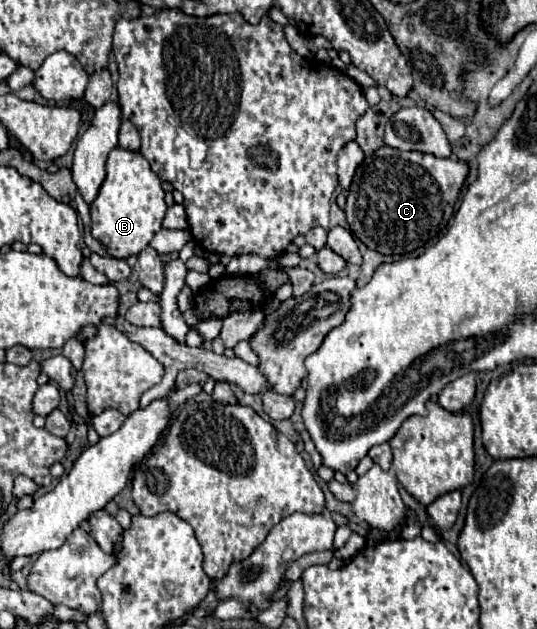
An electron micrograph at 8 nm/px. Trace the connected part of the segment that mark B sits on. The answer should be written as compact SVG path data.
M115 147L107 159L107 177L99 189L99 197L91 203L91 235L109 251L113 257L127 259L139 255L153 235L161 229L167 205L161 179L151 171L149 161L123 147Z

